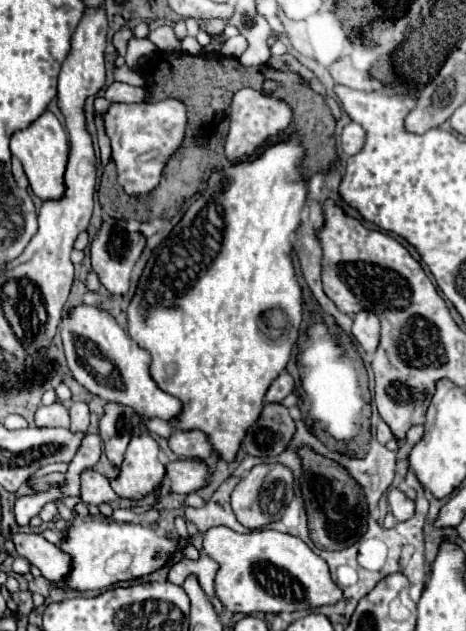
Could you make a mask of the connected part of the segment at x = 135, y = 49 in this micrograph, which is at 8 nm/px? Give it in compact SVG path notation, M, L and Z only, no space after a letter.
M132 37L130 43L128 43L128 53L126 53L126 65L128 67L136 67L138 65L138 59L142 55L154 55L158 49L154 43L150 43L148 39L136 39Z

